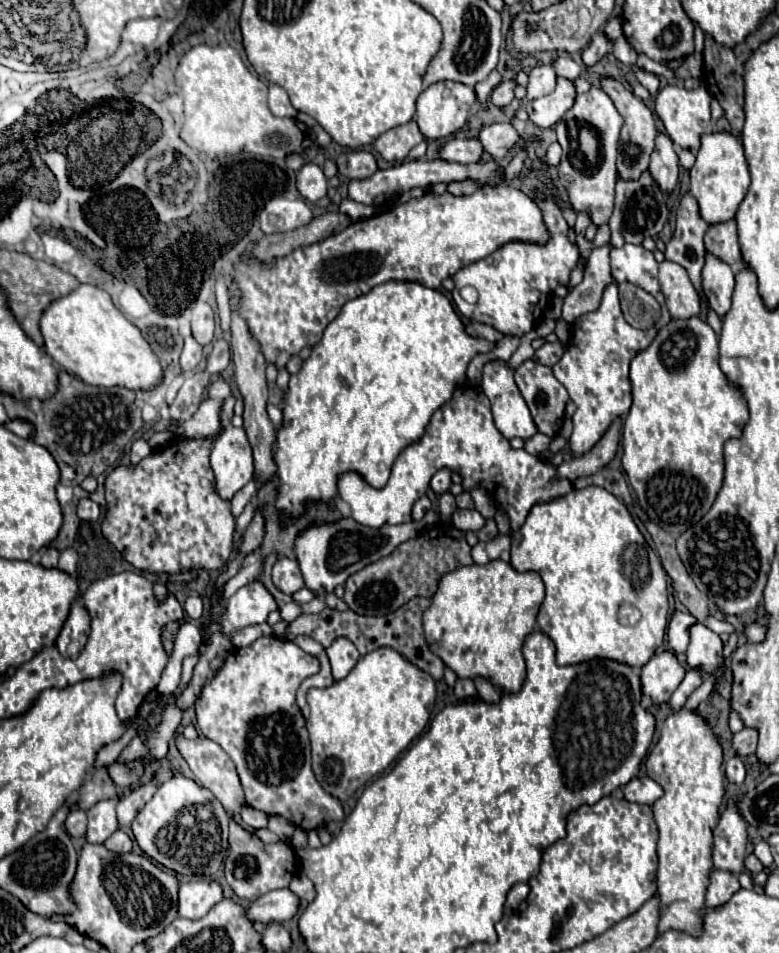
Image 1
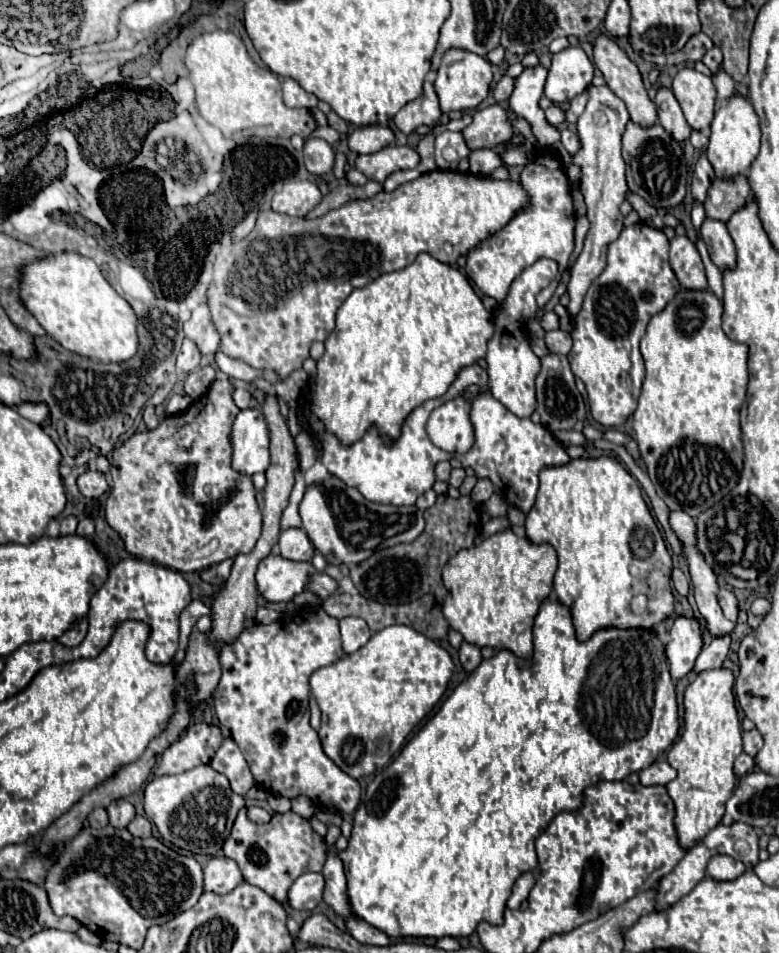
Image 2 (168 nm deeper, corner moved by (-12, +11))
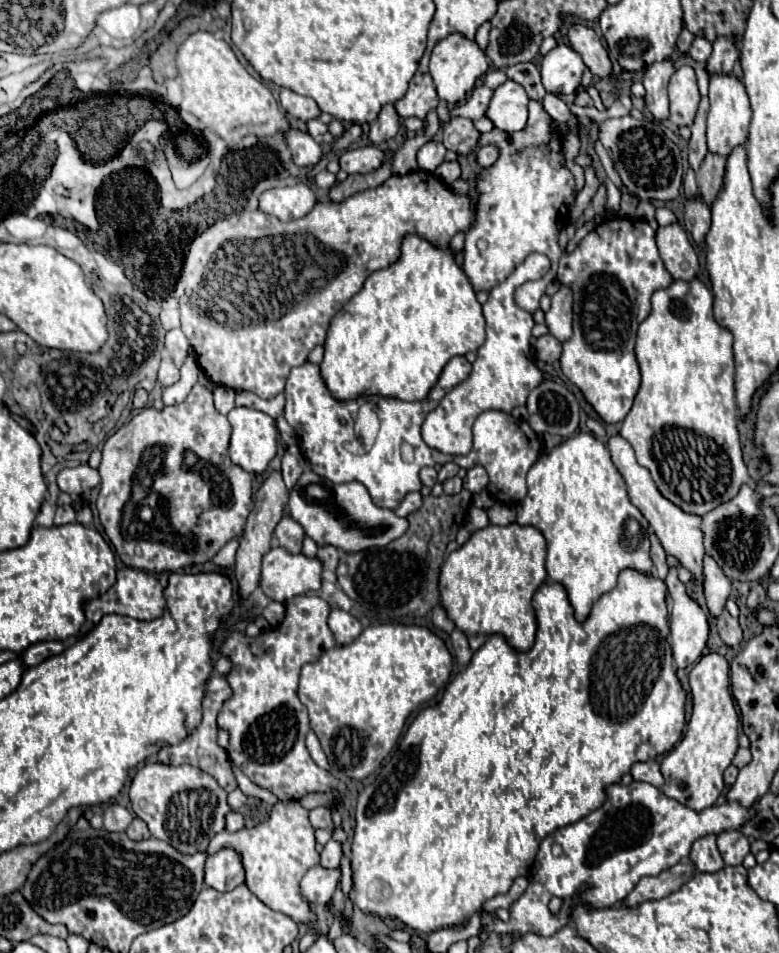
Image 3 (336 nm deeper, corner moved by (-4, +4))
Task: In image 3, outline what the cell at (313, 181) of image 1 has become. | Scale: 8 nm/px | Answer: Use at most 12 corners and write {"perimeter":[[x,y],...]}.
{"perimeter":[[290,128],[284,138],[294,164],[310,168],[322,158],[308,132]]}

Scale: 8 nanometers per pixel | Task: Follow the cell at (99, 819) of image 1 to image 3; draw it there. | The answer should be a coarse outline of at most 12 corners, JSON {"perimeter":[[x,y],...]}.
{"perimeter":[[120,806],[104,808],[104,828],[124,832],[132,814]]}

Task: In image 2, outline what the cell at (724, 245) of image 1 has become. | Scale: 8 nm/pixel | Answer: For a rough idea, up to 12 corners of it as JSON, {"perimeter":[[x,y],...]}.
{"perimeter":[[744,175],[714,181],[706,217],[728,221],[752,197]]}

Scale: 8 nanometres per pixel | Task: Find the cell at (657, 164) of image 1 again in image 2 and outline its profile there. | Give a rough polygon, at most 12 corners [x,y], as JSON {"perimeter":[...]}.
{"perimeter":[[658,89],[660,125],[684,143],[690,125],[670,89]]}

